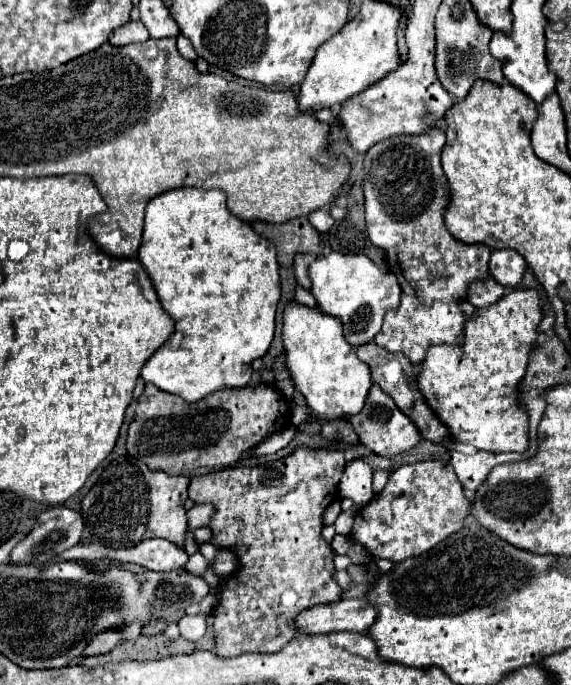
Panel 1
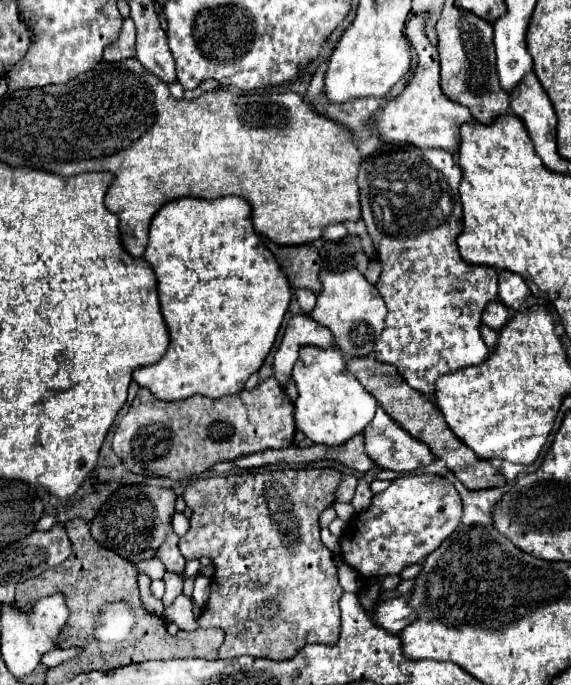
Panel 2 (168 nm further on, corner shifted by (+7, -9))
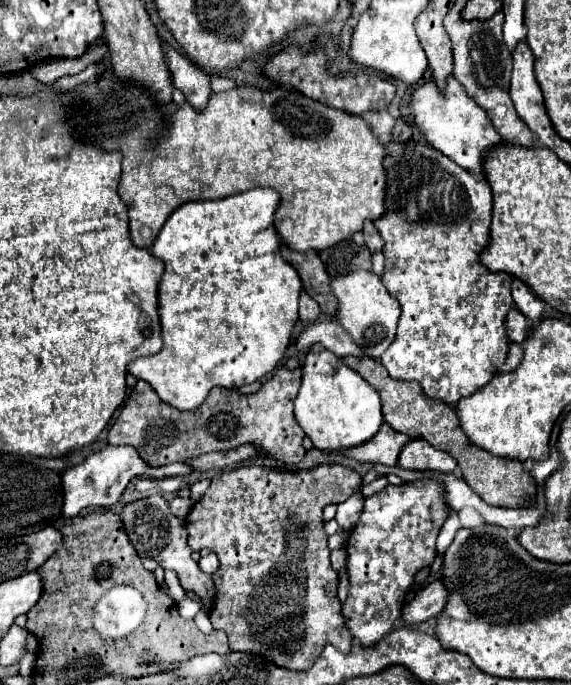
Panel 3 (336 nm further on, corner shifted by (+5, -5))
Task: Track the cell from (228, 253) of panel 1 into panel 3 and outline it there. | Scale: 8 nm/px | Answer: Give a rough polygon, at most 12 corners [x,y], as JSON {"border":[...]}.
{"border":[[280,194],[172,212],[150,252],[162,350],[128,362],[162,402],[272,372],[302,280]]}

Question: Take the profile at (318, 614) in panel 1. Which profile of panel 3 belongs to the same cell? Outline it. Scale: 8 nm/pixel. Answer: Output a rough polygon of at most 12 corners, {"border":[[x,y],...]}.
{"border":[[434,580],[406,604],[402,620],[424,622],[444,610],[448,588]]}

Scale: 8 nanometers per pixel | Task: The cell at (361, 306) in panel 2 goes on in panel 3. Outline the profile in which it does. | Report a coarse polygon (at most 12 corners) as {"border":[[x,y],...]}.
{"border":[[380,276],[334,278],[336,320],[380,358],[392,344],[400,304]]}

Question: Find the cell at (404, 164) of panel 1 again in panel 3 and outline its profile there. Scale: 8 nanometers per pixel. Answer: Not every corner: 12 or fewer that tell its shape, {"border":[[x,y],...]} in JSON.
{"border":[[386,144],[380,362],[456,404],[510,346],[486,180]]}

